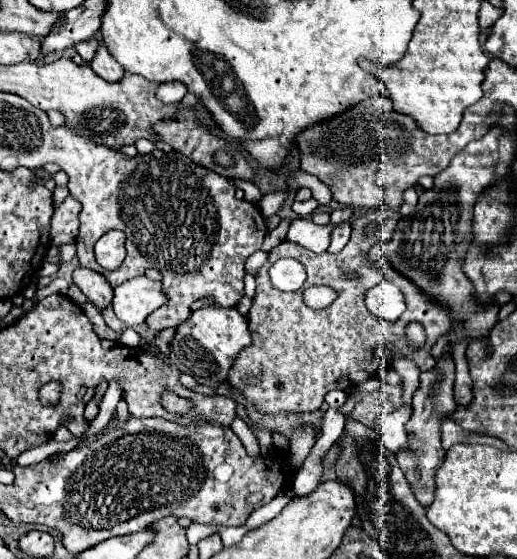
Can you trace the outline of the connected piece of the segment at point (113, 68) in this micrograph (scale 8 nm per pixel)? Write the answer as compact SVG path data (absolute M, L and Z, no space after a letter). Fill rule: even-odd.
M99 37L99 49L97 49L97 53L95 53L95 57L93 57L93 61L89 65L105 81L119 81L123 77L123 73L125 73L123 67L109 53L109 49L105 47L105 43L103 43L101 37Z

